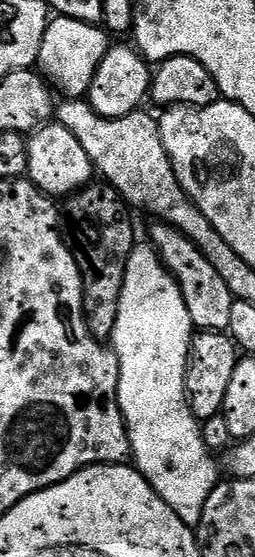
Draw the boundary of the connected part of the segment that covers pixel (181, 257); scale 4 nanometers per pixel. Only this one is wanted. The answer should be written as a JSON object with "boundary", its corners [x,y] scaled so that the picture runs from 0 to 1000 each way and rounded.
{"boundary":[[[612,402],[596,413],[592,440],[612,443],[612,454],[639,465],[659,487],[706,512],[714,531],[729,539],[729,553],[745,560],[745,575],[773,594],[839,592],[890,594],[902,582],[902,553],[914,531],[902,517],[886,517],[886,503],[855,496],[839,474],[808,467],[808,460],[714,417],[655,402]]]}

